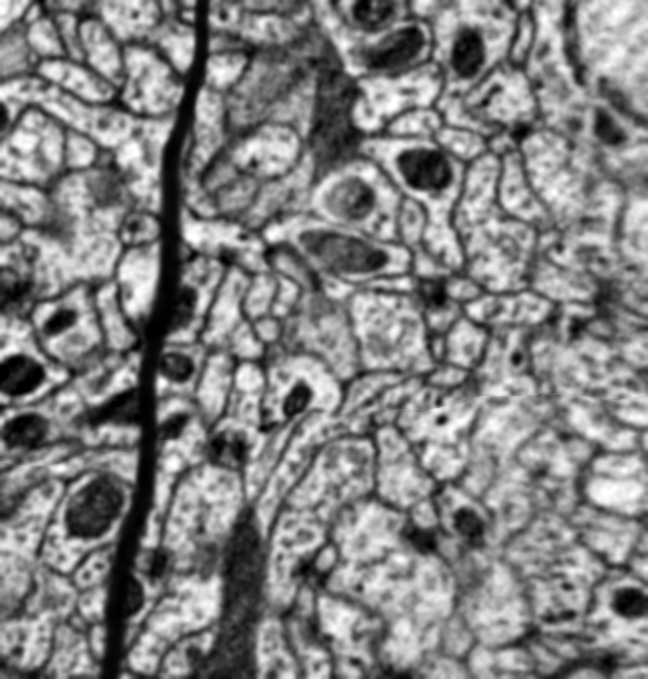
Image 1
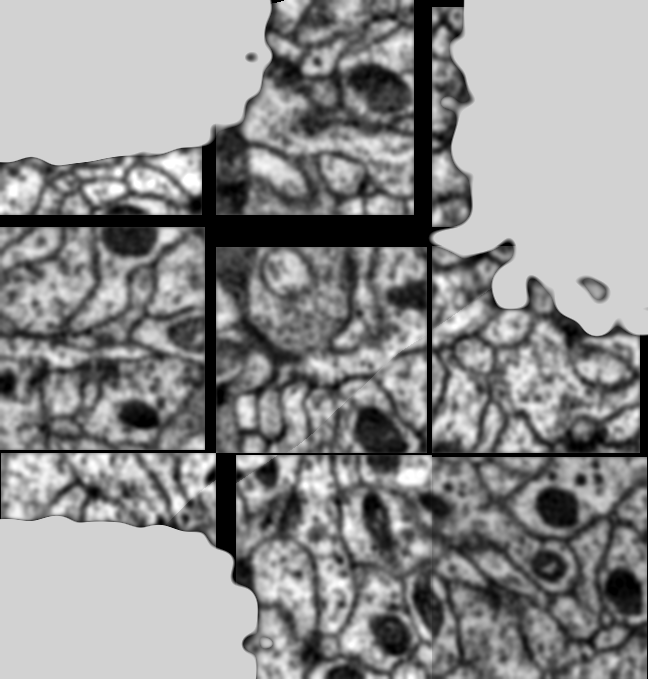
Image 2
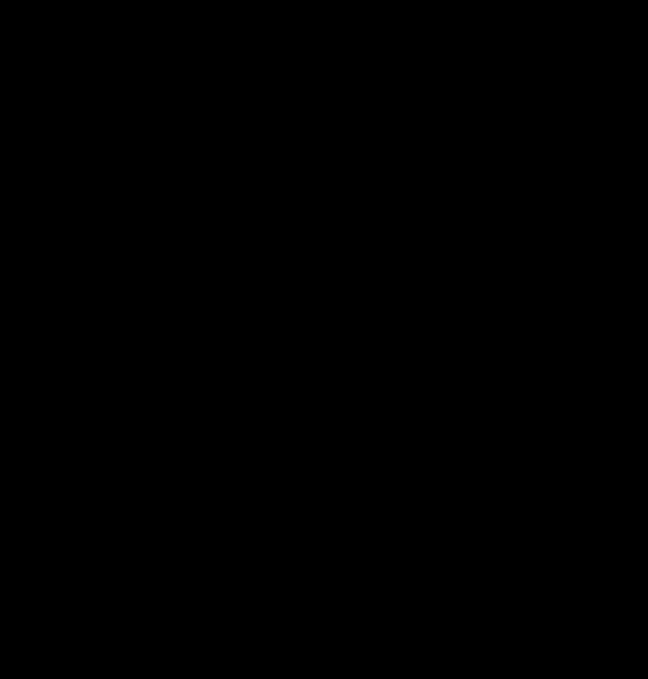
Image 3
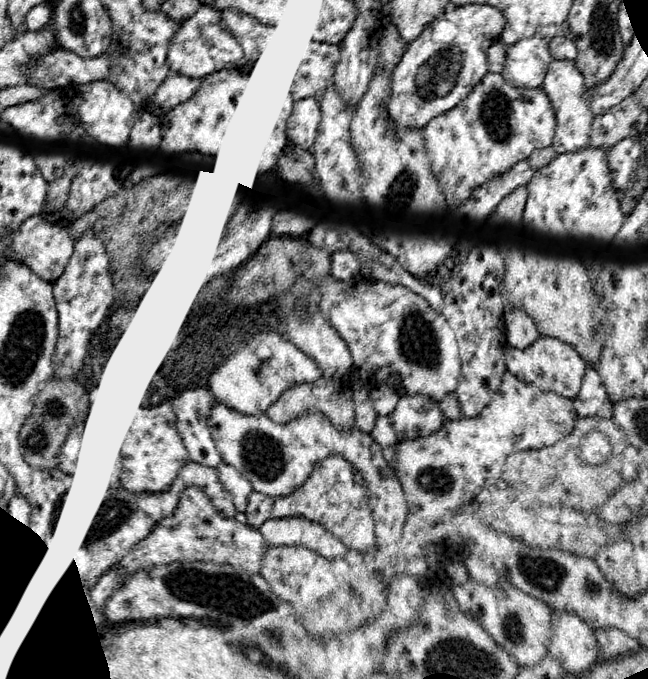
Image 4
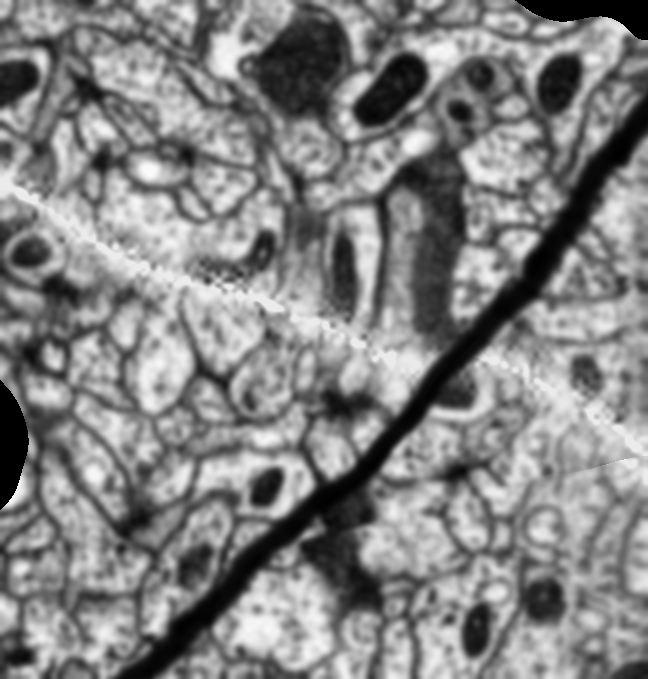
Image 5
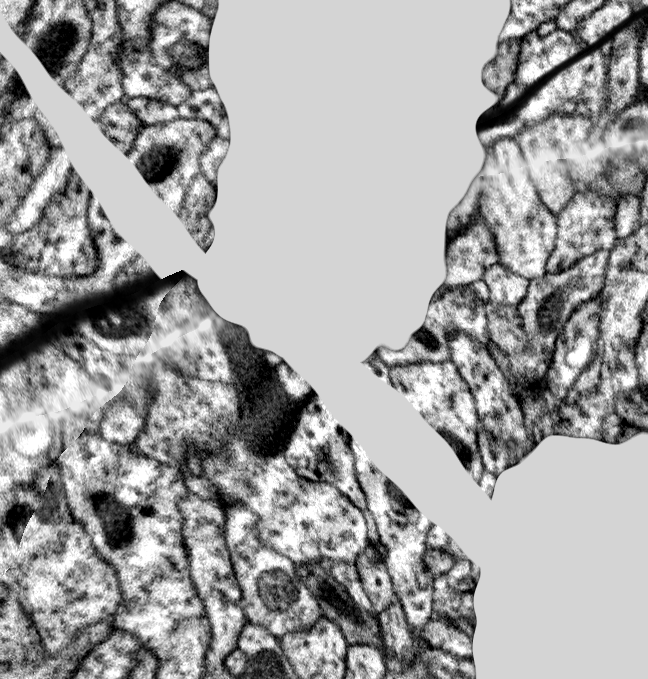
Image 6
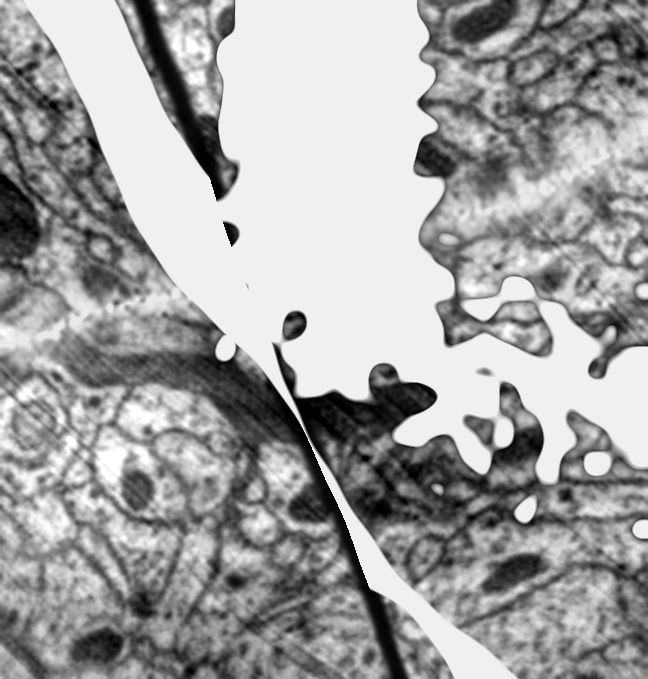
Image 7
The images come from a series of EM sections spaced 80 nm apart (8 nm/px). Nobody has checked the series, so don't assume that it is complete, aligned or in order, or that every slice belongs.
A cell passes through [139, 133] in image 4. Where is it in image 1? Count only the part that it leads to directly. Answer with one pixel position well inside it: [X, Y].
[141, 227]

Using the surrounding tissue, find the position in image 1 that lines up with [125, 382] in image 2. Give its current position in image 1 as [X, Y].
[403, 316]

